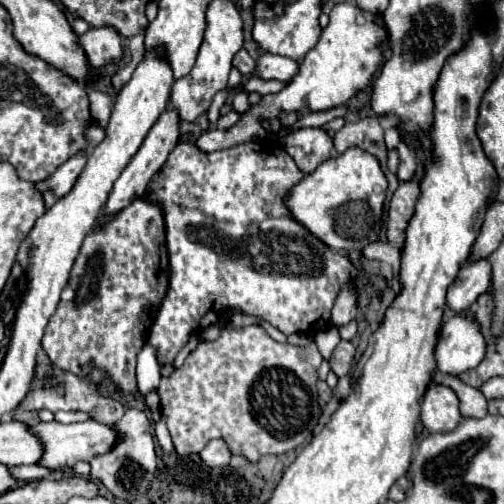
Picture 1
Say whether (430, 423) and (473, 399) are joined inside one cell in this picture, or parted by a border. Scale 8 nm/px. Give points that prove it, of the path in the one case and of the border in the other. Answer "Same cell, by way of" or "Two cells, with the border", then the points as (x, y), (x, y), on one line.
Two cells, with the border (440, 384), (450, 387), (456, 393), (456, 397), (460, 401), (459, 408), (463, 418)

